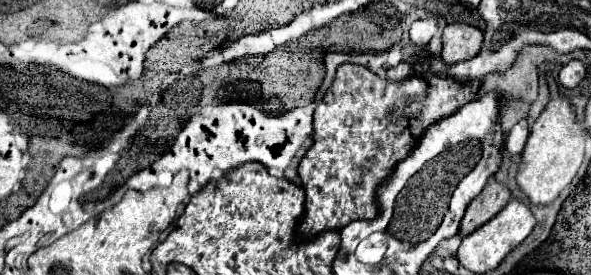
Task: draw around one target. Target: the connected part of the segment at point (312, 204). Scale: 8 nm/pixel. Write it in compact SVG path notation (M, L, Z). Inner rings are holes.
M344 63L336 71L336 79L332 87L326 91L324 101L314 111L314 145L302 157L298 173L302 177L302 185L306 191L306 211L304 219L298 227L298 233L304 237L312 237L326 229L340 231L344 225L352 223L354 219L372 219L378 213L374 193L384 177L390 173L392 165L396 165L404 155L410 153L418 137L424 129L438 119L452 115L456 109L472 101L474 93L478 91L480 81L460 83L450 77L436 77L436 75L414 75L402 83L392 83L380 79L372 71L360 65Z

